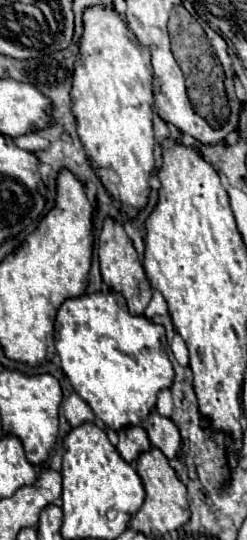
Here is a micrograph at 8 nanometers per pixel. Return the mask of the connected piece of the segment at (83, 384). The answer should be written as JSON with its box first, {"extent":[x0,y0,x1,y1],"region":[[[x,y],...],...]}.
{"extent":[54,293,174,431],"region":[[[114,293],[64,301],[56,315],[54,339],[60,367],[74,391],[114,431],[140,425],[154,411],[158,393],[172,387],[174,369],[166,353],[164,327],[146,317],[130,315]]]}

